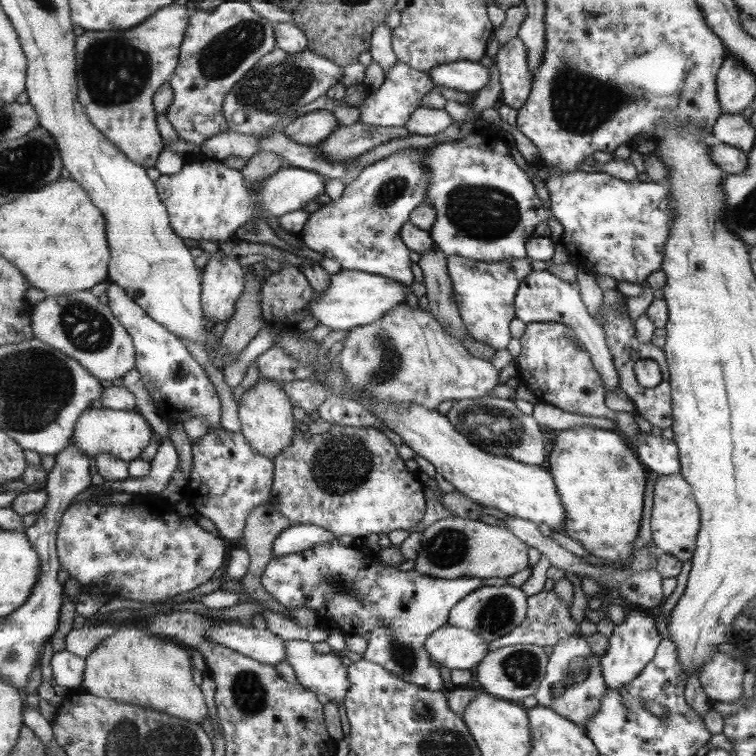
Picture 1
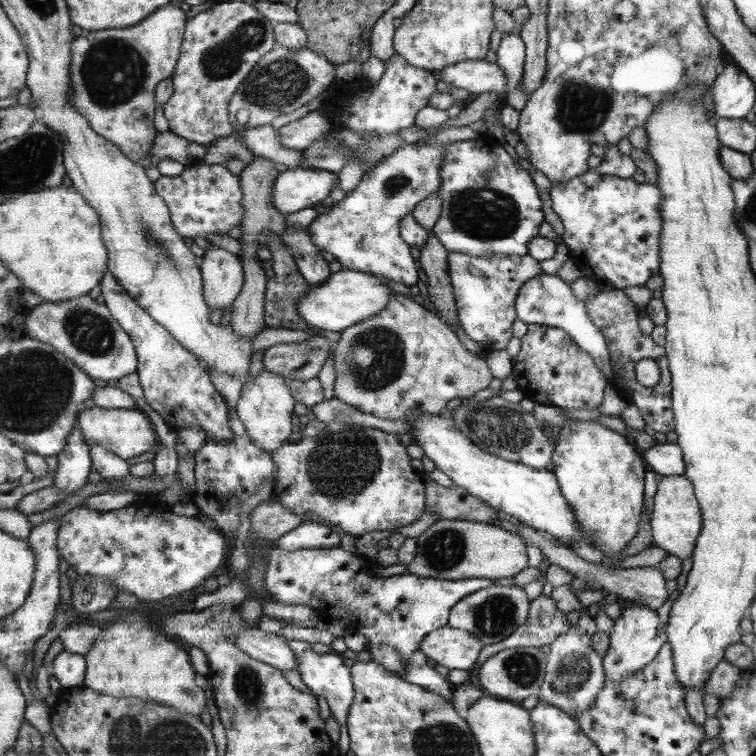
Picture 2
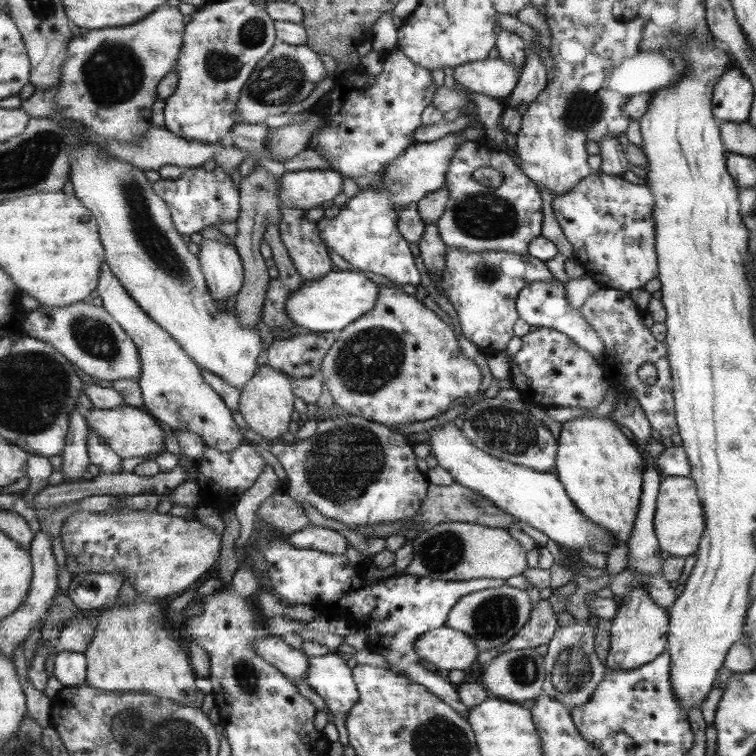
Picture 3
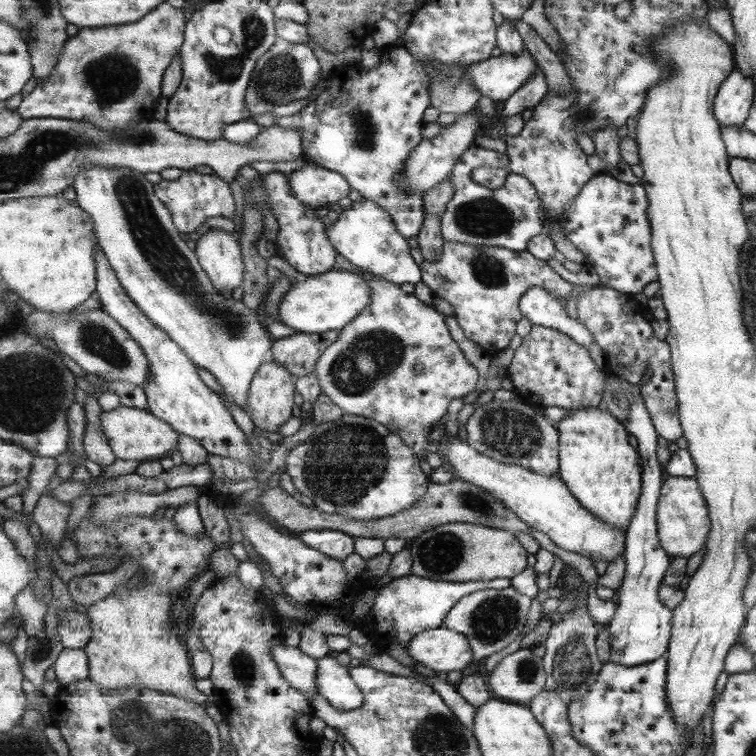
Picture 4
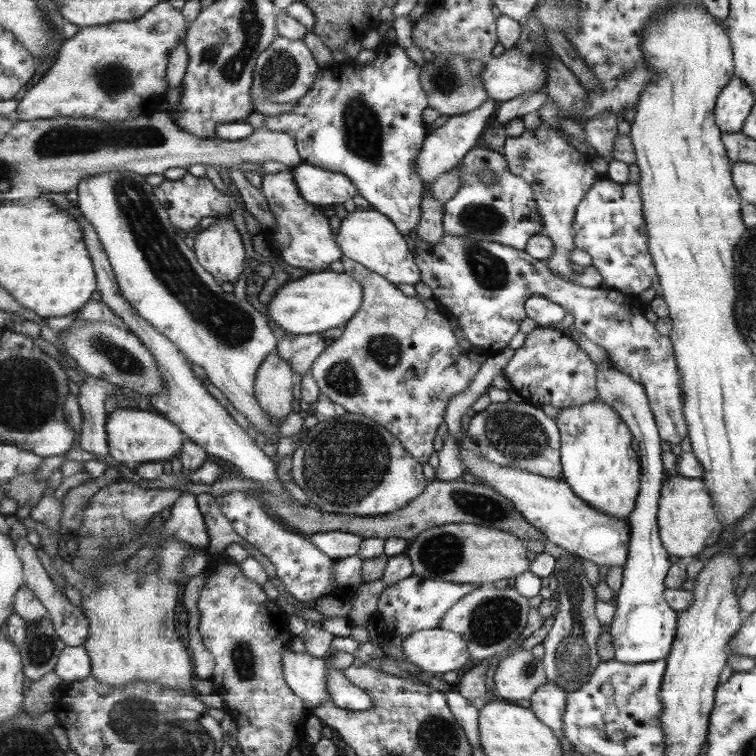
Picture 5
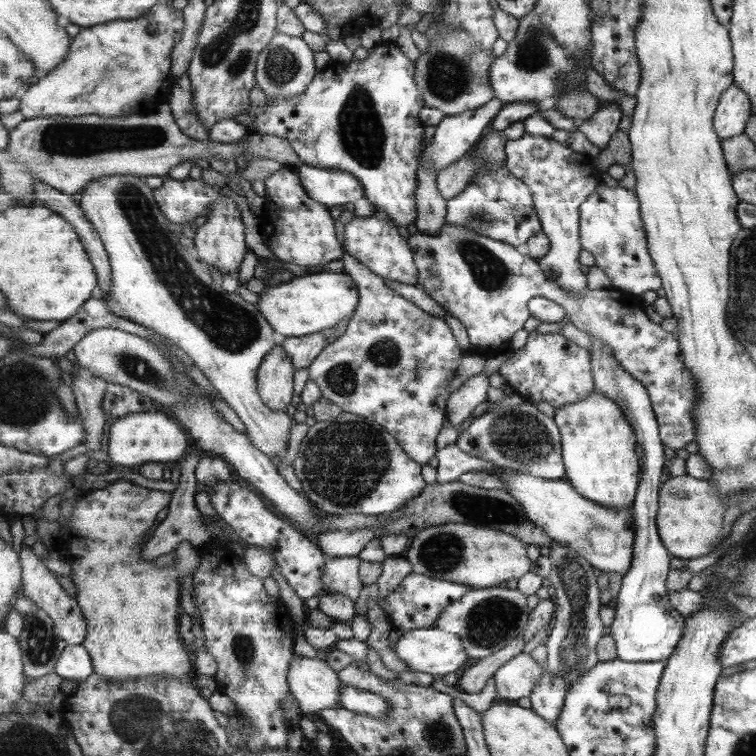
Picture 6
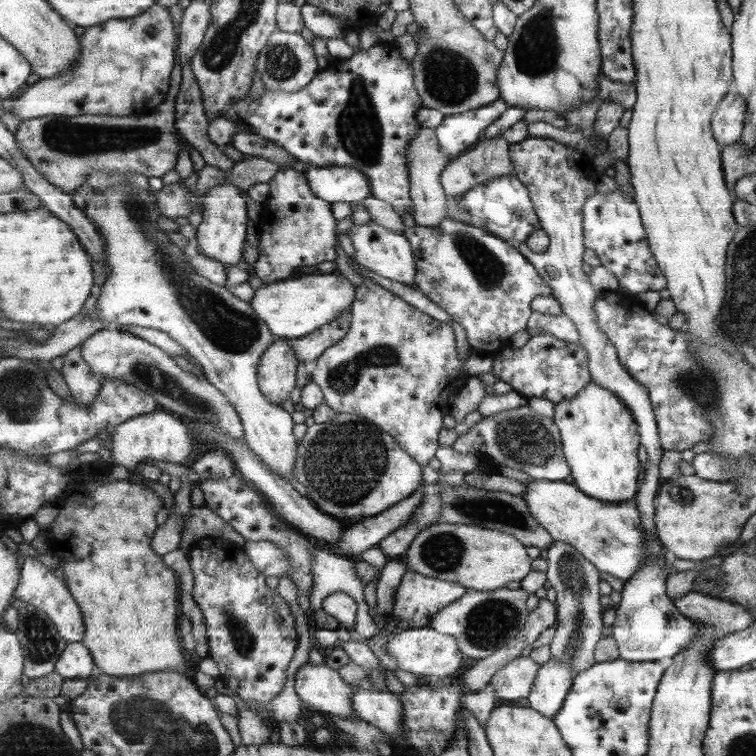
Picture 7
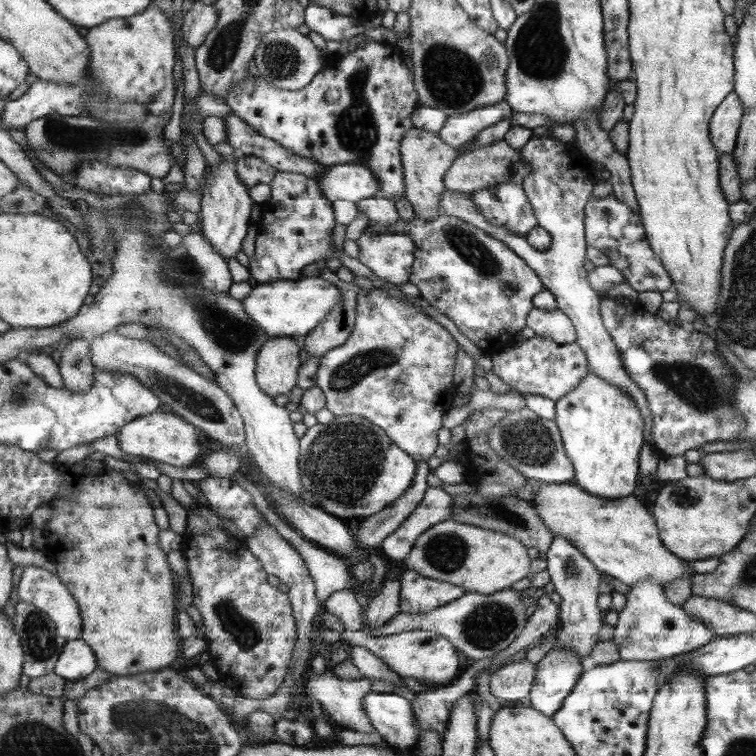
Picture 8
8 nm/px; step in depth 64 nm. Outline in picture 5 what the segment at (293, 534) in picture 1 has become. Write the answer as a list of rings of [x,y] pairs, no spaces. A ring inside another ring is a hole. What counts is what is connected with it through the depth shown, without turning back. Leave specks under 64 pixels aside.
[[[339,530],[317,532],[308,535],[308,538],[320,552],[327,553],[334,561],[356,555],[364,540],[359,534]]]

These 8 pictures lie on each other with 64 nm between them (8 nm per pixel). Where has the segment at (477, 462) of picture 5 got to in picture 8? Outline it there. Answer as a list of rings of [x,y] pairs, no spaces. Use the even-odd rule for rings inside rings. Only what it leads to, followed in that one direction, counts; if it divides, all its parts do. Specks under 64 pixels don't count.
[[[574,482],[568,483],[540,483],[538,492],[533,496],[534,509],[538,513],[539,519],[545,524],[545,527],[555,537],[563,538],[570,544],[574,544],[600,572],[607,576],[617,578],[620,582],[632,586],[641,580],[652,577],[660,581],[664,587],[674,579],[684,575],[694,575],[696,572],[687,567],[686,561],[672,554],[664,545],[659,537],[659,527],[655,523],[655,517],[651,510],[646,509],[643,502],[638,501],[634,496],[625,496],[624,498],[600,498],[592,496],[592,493],[586,492]]]

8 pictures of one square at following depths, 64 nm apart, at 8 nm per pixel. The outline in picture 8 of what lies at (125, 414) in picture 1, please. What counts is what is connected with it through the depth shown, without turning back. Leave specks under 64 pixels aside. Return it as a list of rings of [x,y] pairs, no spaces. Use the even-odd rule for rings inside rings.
[[[162,409],[154,411],[151,415],[139,416],[122,426],[117,432],[118,446],[126,456],[134,458],[151,458],[158,462],[165,462],[177,467],[194,466],[200,454],[200,440],[194,425],[182,420],[176,413],[168,414]]]

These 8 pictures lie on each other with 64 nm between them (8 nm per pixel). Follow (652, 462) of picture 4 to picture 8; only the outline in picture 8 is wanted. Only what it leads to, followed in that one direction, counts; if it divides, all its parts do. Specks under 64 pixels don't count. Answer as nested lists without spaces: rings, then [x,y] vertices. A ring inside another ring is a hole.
[[[533,136],[521,149],[517,149],[517,152],[523,162],[529,164],[531,168],[531,173],[524,180],[525,189],[541,219],[542,228],[547,229],[547,232],[551,234],[552,246],[548,251],[536,251],[528,245],[526,238],[512,233],[512,230],[492,225],[477,213],[472,199],[469,198],[470,193],[445,190],[441,196],[441,207],[446,211],[446,215],[458,217],[482,229],[496,240],[503,241],[535,270],[545,288],[556,298],[558,309],[571,317],[574,322],[575,331],[578,333],[576,342],[584,348],[592,373],[622,392],[627,392],[627,395],[635,400],[636,408],[639,408],[644,421],[643,441],[652,446],[651,437],[655,422],[647,396],[631,380],[618,345],[603,325],[599,293],[591,288],[587,280],[588,274],[584,269],[587,258],[586,205],[591,200],[592,188],[594,188],[592,176],[586,168],[582,168],[582,160],[570,160],[570,158],[580,158],[580,154],[572,150],[572,145],[558,142],[553,136]],[[652,577],[633,584],[625,596],[626,605],[613,626],[612,638],[625,661],[661,662],[694,651],[714,639],[702,622],[690,618],[681,606],[672,604],[663,584]]]

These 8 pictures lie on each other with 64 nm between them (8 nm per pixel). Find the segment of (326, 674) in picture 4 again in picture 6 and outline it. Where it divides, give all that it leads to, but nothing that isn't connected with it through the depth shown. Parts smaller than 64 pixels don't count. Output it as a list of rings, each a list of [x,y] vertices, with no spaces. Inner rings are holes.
[[[342,683],[339,686],[339,696],[340,707],[356,714],[366,714],[382,720],[390,712],[390,705],[381,696],[368,690],[356,689]]]

